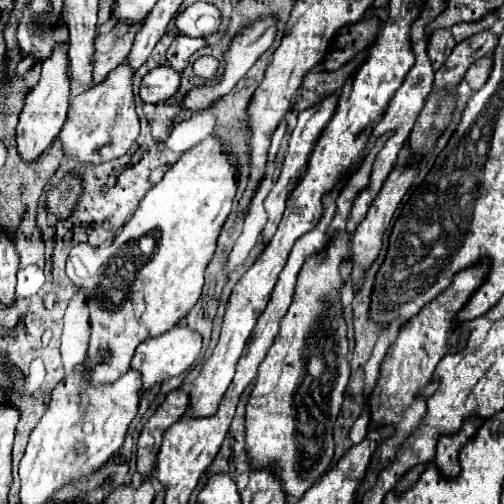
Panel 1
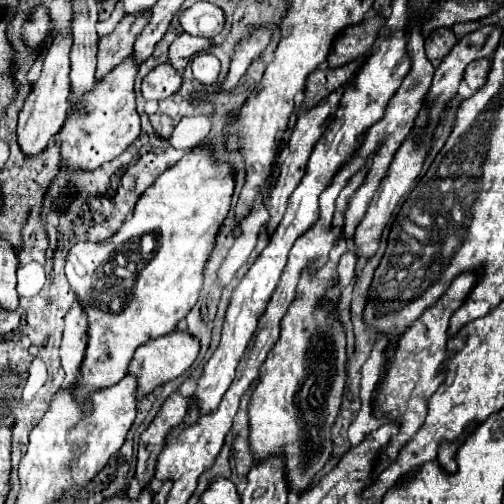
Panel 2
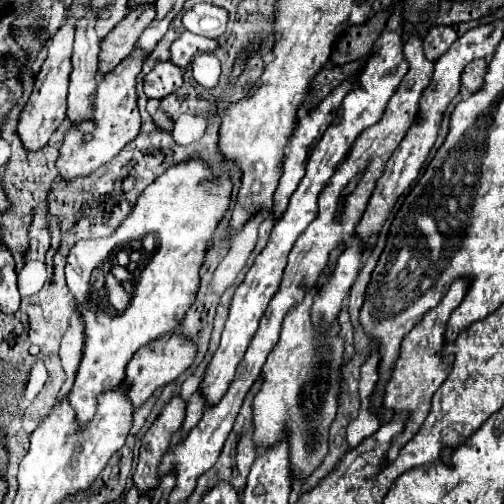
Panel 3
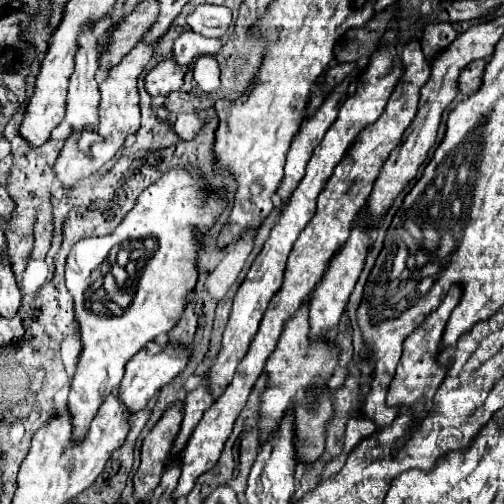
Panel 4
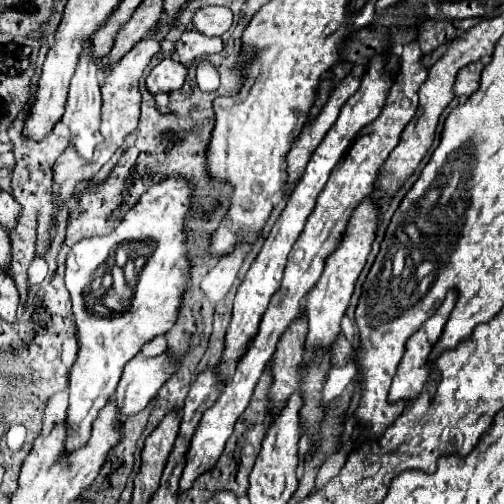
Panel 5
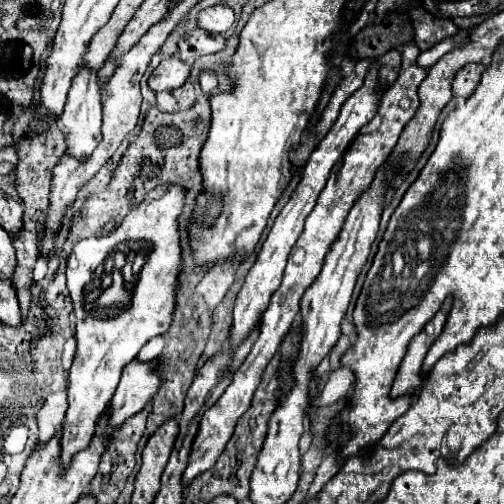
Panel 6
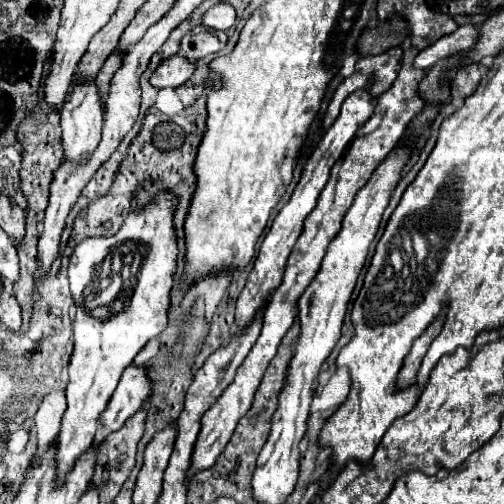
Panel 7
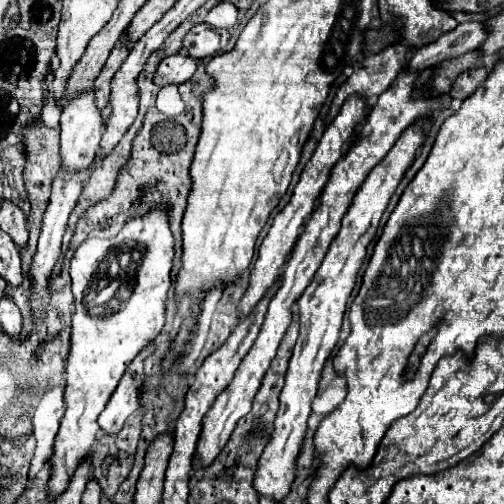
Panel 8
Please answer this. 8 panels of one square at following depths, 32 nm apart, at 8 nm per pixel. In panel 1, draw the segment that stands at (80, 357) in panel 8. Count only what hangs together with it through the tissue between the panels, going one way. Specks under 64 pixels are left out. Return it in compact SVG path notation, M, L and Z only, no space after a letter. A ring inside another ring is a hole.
M208 136L194 148L186 150L182 158L162 176L162 180L144 194L136 212L122 226L122 232L114 240L110 240L110 244L102 246L76 244L70 250L66 262L66 274L74 284L74 288L84 294L86 304L90 308L90 326L92 326L90 348L88 348L88 358L92 362L90 382L100 382L100 384L114 382L120 376L124 376L128 368L132 368L142 376L140 394L144 394L154 384L162 384L168 378L180 376L198 358L202 348L202 338L196 332L192 332L188 326L178 322L186 318L190 308L200 298L204 284L204 268L214 254L220 228L232 210L234 194L236 194L236 166L226 158L226 152L222 152L220 142L214 136ZM102 348L110 352L110 358L106 360L100 358Z

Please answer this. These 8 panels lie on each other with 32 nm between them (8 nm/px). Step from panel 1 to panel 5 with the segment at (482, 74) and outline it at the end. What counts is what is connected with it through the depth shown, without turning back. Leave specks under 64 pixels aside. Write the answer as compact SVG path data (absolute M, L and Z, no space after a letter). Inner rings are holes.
M472 62L468 66L464 66L458 76L456 76L456 84L454 84L454 94L458 98L466 98L472 92L476 92L478 84L480 84L480 76L482 76L484 64L482 62Z

